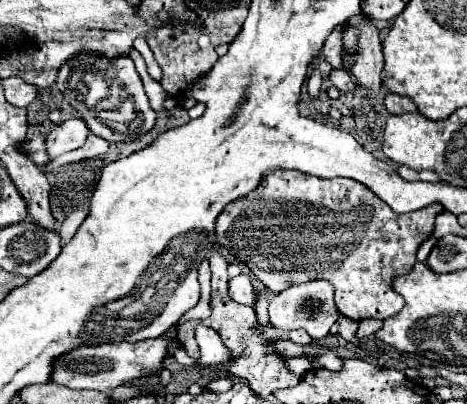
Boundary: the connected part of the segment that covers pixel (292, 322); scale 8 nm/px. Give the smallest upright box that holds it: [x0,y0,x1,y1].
[269,281,339,341]

